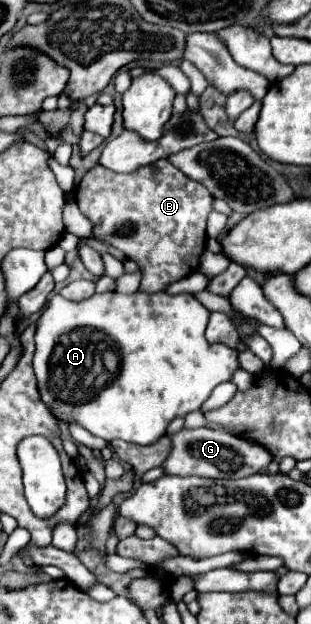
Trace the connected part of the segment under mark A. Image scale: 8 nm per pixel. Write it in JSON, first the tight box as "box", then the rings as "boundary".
{"box":[34,293,238,445],"boundary":[[[96,293],[86,301],[70,301],[64,299],[62,295],[54,295],[46,309],[42,311],[40,319],[36,321],[36,353],[34,353],[34,375],[38,379],[38,391],[40,397],[44,401],[44,405],[52,411],[52,415],[56,415],[56,419],[66,421],[66,423],[76,423],[80,427],[84,427],[86,431],[90,431],[96,437],[106,439],[108,443],[114,439],[122,439],[128,443],[136,443],[136,445],[150,445],[154,441],[158,441],[164,433],[166,427],[170,425],[172,419],[176,417],[184,417],[190,411],[198,411],[202,407],[202,403],[210,397],[212,389],[224,381],[230,381],[232,373],[238,369],[238,351],[224,347],[224,345],[210,345],[204,337],[206,325],[208,325],[208,315],[210,311],[198,303],[190,293],[180,293],[180,295],[168,295],[168,293],[132,293],[132,295],[122,295],[122,293]]]}

